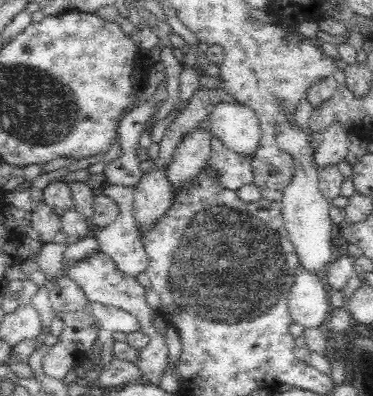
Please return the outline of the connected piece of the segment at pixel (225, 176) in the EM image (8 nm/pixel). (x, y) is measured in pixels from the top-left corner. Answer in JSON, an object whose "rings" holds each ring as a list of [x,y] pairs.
{"rings":[[[212,138],[212,152],[205,168],[213,169],[213,176],[225,189],[237,191],[254,182],[252,161],[255,153],[238,154],[228,149],[222,142]]]}

